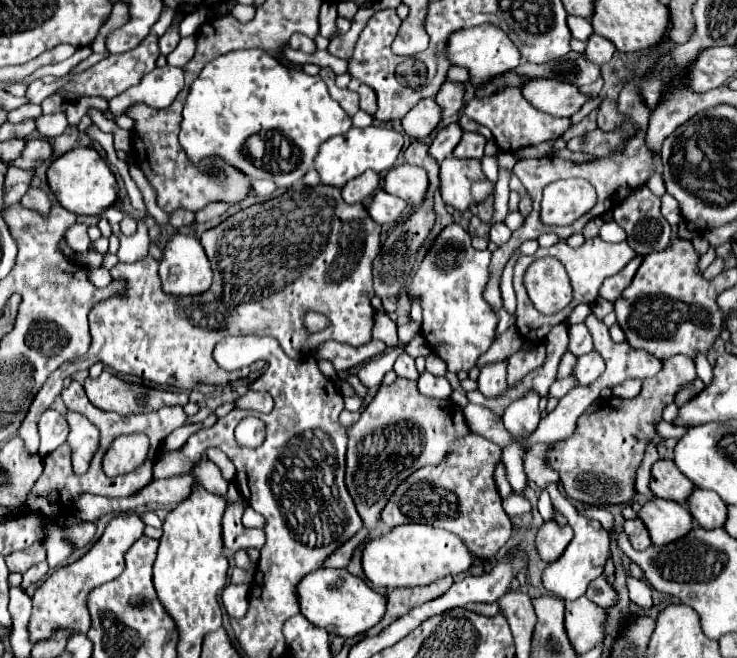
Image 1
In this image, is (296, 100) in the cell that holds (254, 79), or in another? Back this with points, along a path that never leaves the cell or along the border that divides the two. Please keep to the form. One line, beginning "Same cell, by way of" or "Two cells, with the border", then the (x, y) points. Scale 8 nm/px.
Same cell, by way of (275, 84)

